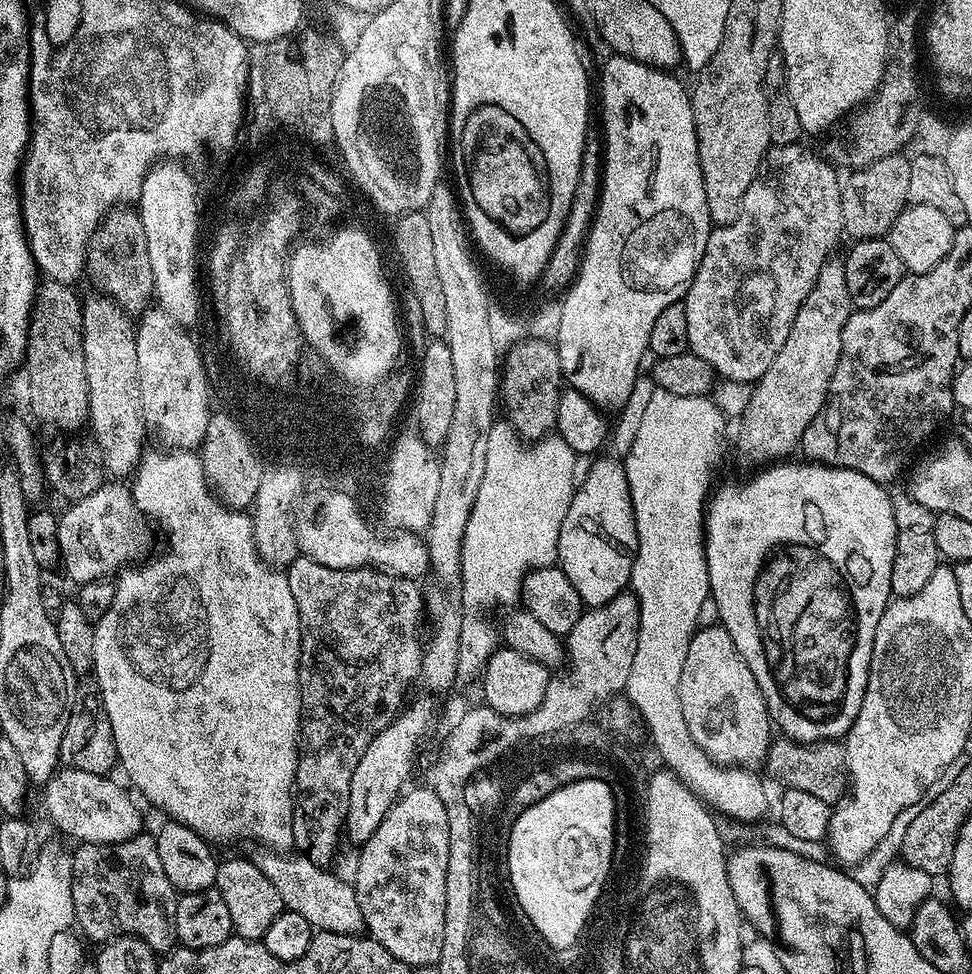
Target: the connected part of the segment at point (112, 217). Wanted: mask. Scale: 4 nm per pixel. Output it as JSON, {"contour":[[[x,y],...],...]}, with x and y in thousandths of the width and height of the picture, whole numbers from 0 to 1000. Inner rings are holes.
{"contour":[[[132,211],[117,214],[107,222],[94,242],[91,258],[87,260],[88,283],[99,291],[98,295],[133,322],[144,322],[157,311],[160,295],[158,294],[158,277],[154,277],[154,261],[150,247],[149,233],[143,219]]]}

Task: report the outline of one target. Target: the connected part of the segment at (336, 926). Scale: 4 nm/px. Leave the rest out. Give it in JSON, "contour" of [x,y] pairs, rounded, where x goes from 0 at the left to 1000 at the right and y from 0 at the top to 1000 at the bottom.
{"contour":[[[276,869],[256,871],[259,872],[253,875],[254,883],[265,889],[265,893],[270,893],[270,897],[278,901],[278,906],[282,906],[282,914],[286,914],[286,922],[290,922],[292,932],[302,938],[311,938],[311,943],[319,947],[321,954],[357,961],[368,961],[376,956],[372,934],[361,907],[349,903],[337,891],[323,889],[323,885],[319,885],[314,879],[281,873]]]}

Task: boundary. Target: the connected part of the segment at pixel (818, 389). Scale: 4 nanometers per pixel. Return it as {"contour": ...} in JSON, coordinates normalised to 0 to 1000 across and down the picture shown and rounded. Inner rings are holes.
{"contour":[[[853,266],[846,273],[842,290],[833,298],[833,302],[825,310],[821,322],[817,326],[817,335],[813,335],[813,343],[809,343],[809,352],[796,372],[792,372],[792,380],[784,384],[784,388],[774,399],[774,409],[760,432],[761,445],[757,448],[757,460],[765,472],[777,478],[786,478],[791,474],[802,474],[823,459],[823,452],[829,446],[833,433],[848,420],[852,408],[852,397],[858,388],[858,380],[862,376],[862,368],[866,363],[866,339],[878,322],[874,298],[870,298],[870,277],[863,266]]]}

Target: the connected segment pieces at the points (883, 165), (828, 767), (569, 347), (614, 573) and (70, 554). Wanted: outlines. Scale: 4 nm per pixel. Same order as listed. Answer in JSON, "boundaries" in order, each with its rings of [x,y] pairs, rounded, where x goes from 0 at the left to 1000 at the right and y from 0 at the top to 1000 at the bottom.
{"boundaries":[[[[923,158],[903,162],[890,172],[882,172],[873,185],[867,186],[864,194],[866,203],[866,228],[868,238],[877,241],[878,247],[913,243],[920,232],[920,224],[934,213],[936,199],[936,163],[933,159]]],[[[810,758],[795,759],[790,767],[790,776],[785,787],[807,809],[829,811],[837,819],[846,819],[853,828],[858,828],[870,816],[872,790],[868,787],[867,763],[859,760],[843,760],[841,764],[822,764]]],[[[627,56],[621,71],[617,74],[617,107],[621,110],[621,190],[617,193],[617,210],[613,214],[613,227],[605,238],[605,252],[599,255],[599,266],[596,270],[595,282],[583,293],[580,308],[575,309],[578,318],[578,335],[574,335],[574,343],[570,347],[572,361],[576,366],[576,380],[583,397],[595,400],[607,413],[618,421],[638,419],[650,407],[657,388],[658,373],[663,370],[663,361],[668,360],[669,338],[677,328],[677,322],[685,318],[685,314],[699,312],[708,301],[709,294],[720,272],[722,261],[726,257],[726,248],[734,236],[734,228],[726,211],[726,191],[722,187],[722,170],[718,162],[718,142],[714,129],[714,113],[712,101],[707,89],[703,90],[691,79],[690,73],[681,70],[670,70],[655,62],[643,57]]],[[[637,471],[617,472],[602,489],[600,486],[588,509],[586,524],[582,524],[582,532],[574,548],[574,581],[582,593],[586,593],[586,602],[595,606],[602,622],[618,624],[643,603],[644,598],[649,597],[655,565],[652,520],[641,475]]],[[[128,495],[104,496],[101,503],[73,516],[66,527],[61,527],[58,543],[61,578],[64,583],[66,579],[67,589],[78,602],[106,595],[139,580],[153,570],[152,562],[156,559],[157,543],[148,527],[141,524],[135,500]]]]}

